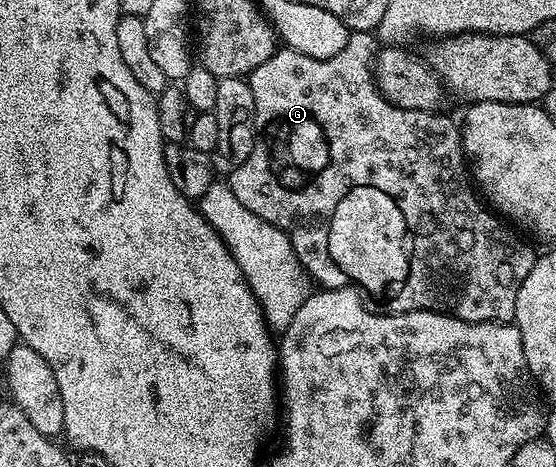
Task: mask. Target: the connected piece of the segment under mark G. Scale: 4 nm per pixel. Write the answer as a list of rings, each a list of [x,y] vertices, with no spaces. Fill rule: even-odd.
[[[350,31],[347,46],[343,46],[343,50],[335,54],[335,58],[309,58],[307,54],[299,54],[293,48],[281,46],[271,58],[267,58],[267,62],[263,62],[263,66],[255,66],[247,79],[251,94],[255,94],[257,141],[248,158],[242,164],[236,165],[232,169],[234,172],[227,177],[229,189],[235,194],[235,198],[239,198],[239,202],[243,202],[243,206],[247,206],[247,210],[251,210],[251,214],[259,214],[259,218],[282,228],[289,235],[299,262],[316,283],[317,280],[321,283],[318,285],[322,289],[354,287],[366,297],[373,296],[372,303],[386,314],[427,310],[445,312],[449,316],[467,321],[468,324],[508,324],[515,314],[515,298],[519,298],[519,286],[523,286],[523,278],[531,274],[531,266],[536,262],[538,253],[533,252],[531,245],[524,244],[512,232],[514,229],[508,223],[498,219],[475,191],[467,171],[465,148],[461,145],[458,121],[437,112],[400,108],[380,92],[375,79],[378,51],[379,44],[373,32]]]

